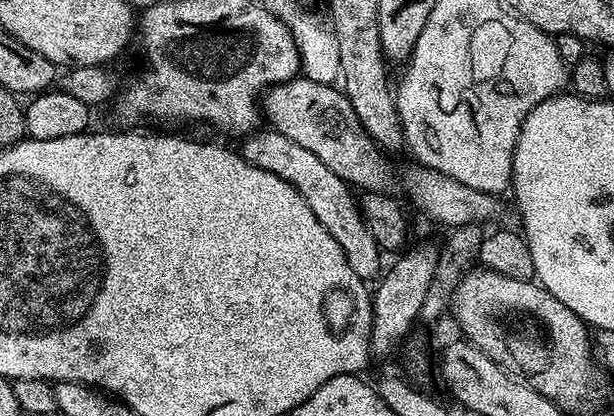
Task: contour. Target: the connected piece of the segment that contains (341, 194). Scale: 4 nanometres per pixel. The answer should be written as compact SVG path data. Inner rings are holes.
M260 128L244 141L247 142L241 146L241 152L246 161L253 163L253 167L273 171L273 175L285 179L285 183L292 185L301 195L301 199L309 203L313 215L321 219L325 231L329 231L329 235L333 235L333 239L341 243L341 251L345 251L345 259L349 259L349 267L353 267L353 272L362 281L374 282L381 273L381 268L379 269L381 250L373 235L369 235L369 227L361 215L352 186L337 175L333 175L333 171L329 171L329 167L325 167L325 163L321 163L321 159L317 159L313 151L305 151L305 147L293 143L293 139L285 139L285 135L281 135L275 129Z

